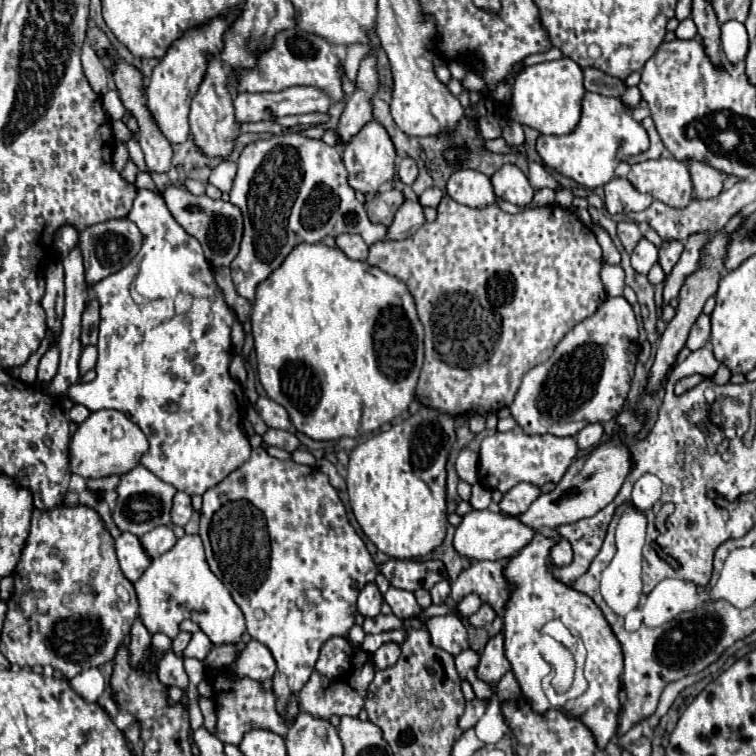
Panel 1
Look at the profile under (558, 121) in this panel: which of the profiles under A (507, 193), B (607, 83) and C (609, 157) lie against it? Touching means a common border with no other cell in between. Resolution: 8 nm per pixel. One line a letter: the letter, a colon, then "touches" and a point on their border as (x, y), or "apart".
A: apart
B: touches (583, 80)
C: touches (574, 126)

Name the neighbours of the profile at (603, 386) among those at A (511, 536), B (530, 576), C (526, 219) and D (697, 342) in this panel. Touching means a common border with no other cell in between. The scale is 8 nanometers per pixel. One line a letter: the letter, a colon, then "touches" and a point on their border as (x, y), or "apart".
A: apart
B: apart
C: touches (554, 348)
D: apart

